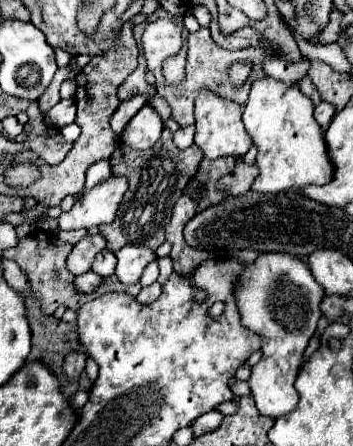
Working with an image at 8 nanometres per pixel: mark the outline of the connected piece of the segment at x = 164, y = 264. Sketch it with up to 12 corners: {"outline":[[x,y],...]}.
{"outline":[[157,258],[161,270],[157,282],[163,284],[173,272],[171,258]]}

